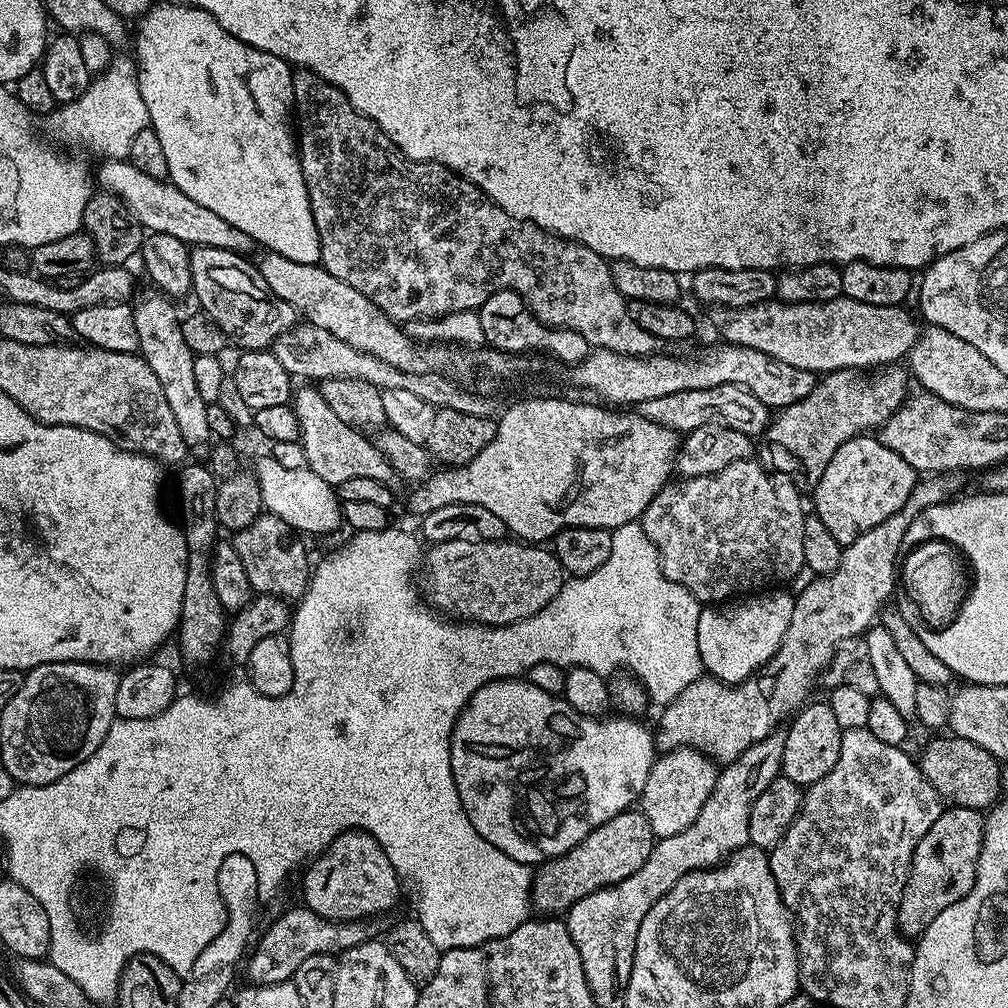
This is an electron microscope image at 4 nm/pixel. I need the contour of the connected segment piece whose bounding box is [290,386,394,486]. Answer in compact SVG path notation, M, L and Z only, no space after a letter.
M300 387L295 389L290 405L296 412L299 441L302 450L306 450L308 468L333 486L350 478L378 478L385 482L391 481L394 476L392 467L386 462L384 455L376 449L375 443L365 433L346 426L346 422L340 420L338 414L330 410L326 398L322 398L319 387Z

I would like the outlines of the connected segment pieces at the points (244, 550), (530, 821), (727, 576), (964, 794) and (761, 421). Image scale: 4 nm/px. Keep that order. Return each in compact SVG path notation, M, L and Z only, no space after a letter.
M269 514L257 516L254 522L231 537L230 543L238 550L238 558L242 558L253 593L276 596L285 602L299 601L308 588L313 569L313 565L308 564L308 548L299 539L304 541L282 518Z
M527 678L495 680L479 688L456 719L456 728L452 732L452 745L450 746L450 766L454 774L454 782L458 786L460 801L466 810L466 818L470 818L474 830L478 830L478 834L482 834L482 838L490 842L490 846L498 846L502 854L529 866L539 866L545 860L552 860L556 856L566 854L574 846L578 846L578 842L582 842L582 838L586 838L590 830L602 826L602 822L610 822L610 818L614 818L619 812L629 811L644 792L646 778L650 774L652 763L656 760L658 749L653 729L647 728L642 722L643 719L625 714L615 715L609 715L605 720L595 716L586 716L582 720L580 713L575 712L559 695L540 690Z
M756 458L730 462L730 466L726 466L726 470L718 470L709 476L689 476L679 482L681 484L672 482L663 488L650 502L650 506L646 506L644 515L640 517L638 523L646 530L646 538L650 538L650 542L654 542L654 546L658 550L658 558L664 571L664 577L670 582L678 582L678 586L687 590L694 599L700 601L701 605L711 606L731 601L733 598L743 597L745 594L756 594L761 590L771 589L773 586L784 586L787 585L784 584L787 580L792 580L799 572L805 571L804 555L802 554L802 526L806 515L804 504L800 501L799 494L790 485L775 480L756 461Z
M945 735L945 740L932 740L918 755L920 772L934 786L941 801L958 808L988 810L1001 799L1001 761L996 760L982 746L974 746L966 738Z
M737 384L726 386L710 386L706 390L682 390L678 394L665 394L662 398L650 398L650 402L642 402L638 406L641 416L645 416L650 422L658 422L658 426L666 426L677 434L687 434L698 430L703 424L721 424L730 430L742 430L742 434L756 438L758 434L767 433L770 423L770 410L754 394L750 394L745 388L739 388Z

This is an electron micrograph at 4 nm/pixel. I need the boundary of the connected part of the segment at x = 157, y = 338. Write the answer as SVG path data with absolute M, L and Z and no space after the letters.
M148 286L144 293L135 297L132 304L134 326L138 330L138 352L144 361L154 370L158 382L162 385L162 394L166 394L166 402L174 414L174 422L178 422L178 430L182 430L182 438L189 449L196 450L213 439L209 423L206 422L208 403L198 391L194 383L194 362L196 356L186 346L186 338L182 338L182 316L176 313L171 299L155 287Z

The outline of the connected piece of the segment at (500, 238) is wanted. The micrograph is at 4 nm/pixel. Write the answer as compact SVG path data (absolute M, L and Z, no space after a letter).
M300 70L292 77L292 98L294 112L298 117L298 151L300 153L300 165L306 182L306 190L310 198L310 210L314 214L314 226L318 226L318 242L320 243L320 264L334 278L342 278L346 286L354 286L358 294L366 294L378 310L382 310L397 322L409 320L426 320L455 312L470 312L478 310L490 298L490 294L501 292L509 288L511 292L517 292L524 299L524 305L532 311L537 320L547 324L550 328L569 328L586 338L586 342L593 349L605 348L618 354L627 356L649 357L661 347L662 341L654 334L642 330L634 318L630 318L628 309L629 301L622 294L618 294L618 286L614 286L612 277L612 265L603 256L594 254L586 246L576 244L572 240L565 240L562 236L555 236L553 232L547 232L544 228L532 224L528 220L518 220L506 210L498 207L493 200L489 200L476 185L471 184L464 176L452 171L451 168L441 164L431 164L429 160L410 160L403 156L395 144L384 131L370 118L366 118L332 84L325 84L314 73Z

